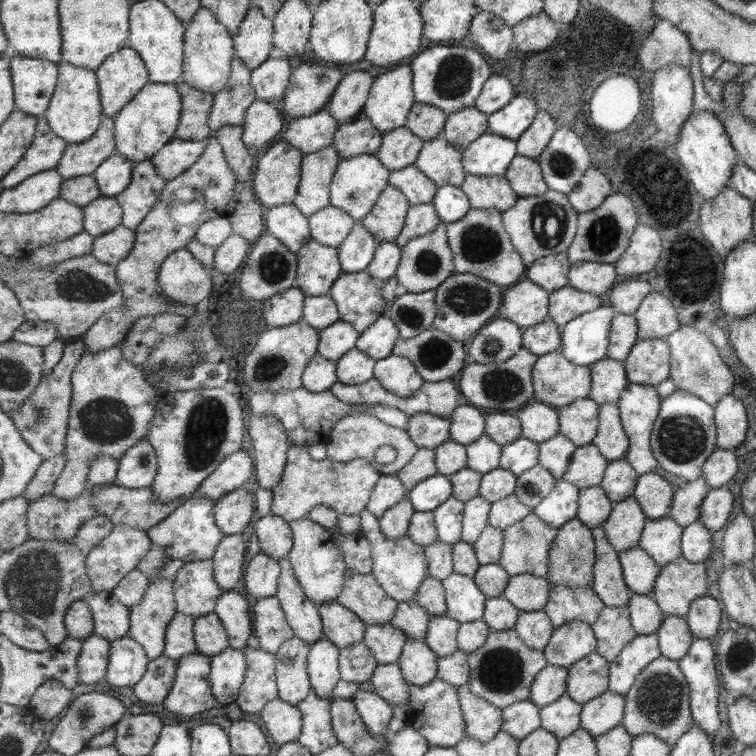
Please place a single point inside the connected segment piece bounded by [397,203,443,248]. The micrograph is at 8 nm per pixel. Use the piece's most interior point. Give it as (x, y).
(423, 219)

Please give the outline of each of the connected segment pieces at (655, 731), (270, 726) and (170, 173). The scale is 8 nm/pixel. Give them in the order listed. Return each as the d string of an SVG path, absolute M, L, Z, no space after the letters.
M659 657L649 662L634 678L631 688L624 694L624 709L620 725L629 736L652 734L670 748L692 725L688 707L688 684L678 667L677 661Z
M276 698L265 705L260 716L276 744L284 745L300 738L304 714L298 705Z
M210 139L181 140L168 142L151 160L166 180L171 180L189 170L208 148Z

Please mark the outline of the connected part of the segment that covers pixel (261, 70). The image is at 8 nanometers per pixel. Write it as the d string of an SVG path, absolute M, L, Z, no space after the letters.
M269 57L261 66L252 69L252 85L257 99L271 102L283 96L291 82L294 68L287 59Z

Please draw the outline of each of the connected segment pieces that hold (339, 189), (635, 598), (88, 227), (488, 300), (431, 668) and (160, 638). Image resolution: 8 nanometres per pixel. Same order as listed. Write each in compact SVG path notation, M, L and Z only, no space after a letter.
M375 153L342 158L332 182L330 204L351 214L357 221L361 221L372 212L384 190L390 185L391 174L392 171Z
M631 592L627 608L631 626L637 635L653 634L665 617L649 594Z
M103 194L96 201L84 207L84 211L84 230L95 237L116 229L122 224L124 217L124 207L120 205L116 197Z
M455 272L443 285L437 288L436 306L439 313L433 328L444 331L458 342L469 342L476 337L490 321L495 320L495 312L501 309L503 288L487 278L473 273Z
M408 639L398 663L408 684L425 686L437 677L438 656L426 639Z
M168 556L166 559L168 560L166 567L162 568L157 579L153 579L153 581L149 582L144 601L140 605L131 608L132 628L128 632L128 636L136 639L137 642L140 642L144 646L144 649L151 660L155 660L164 654L166 634L170 622L178 613L178 610L176 609L176 594L174 591L175 581L177 574L179 574L180 570L187 564L185 560L172 558L172 556Z

